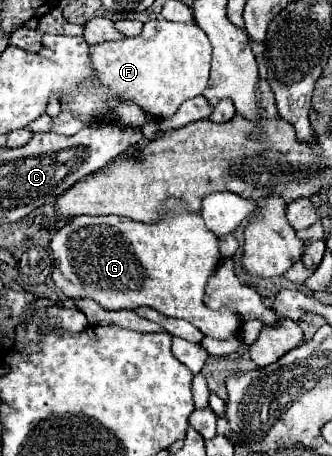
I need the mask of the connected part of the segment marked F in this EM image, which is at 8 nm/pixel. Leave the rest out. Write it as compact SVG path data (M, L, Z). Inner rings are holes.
M152 19L138 37L106 41L90 47L92 67L120 101L132 101L156 117L174 115L184 99L202 95L210 75L210 43L194 23Z

